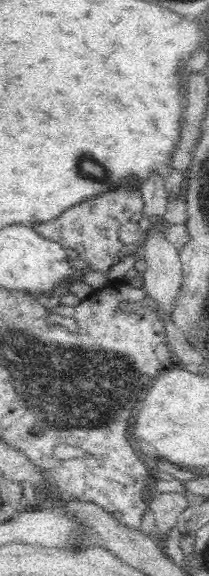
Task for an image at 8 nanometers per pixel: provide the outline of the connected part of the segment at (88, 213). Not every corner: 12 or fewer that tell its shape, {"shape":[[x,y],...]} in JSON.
{"shape":[[142,181],[32,225],[108,274],[118,229],[144,207]]}

